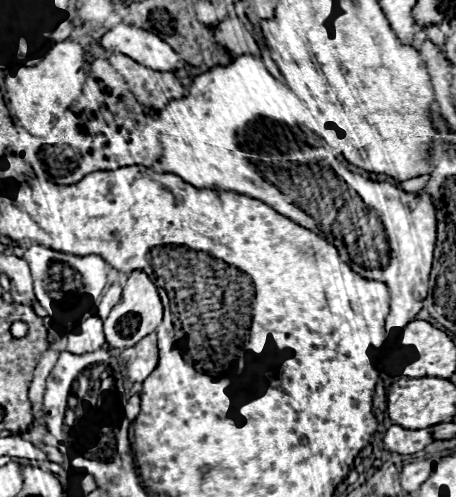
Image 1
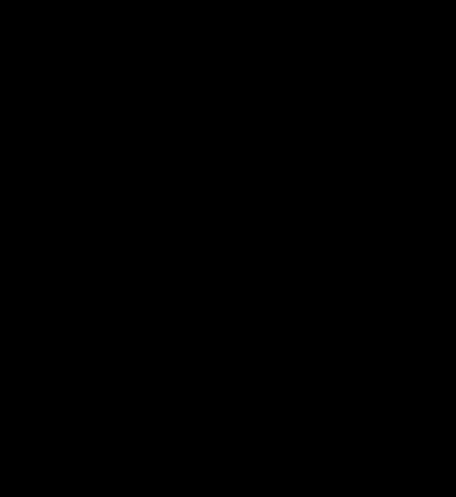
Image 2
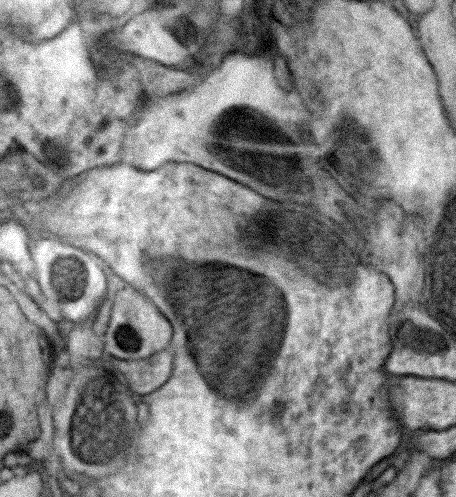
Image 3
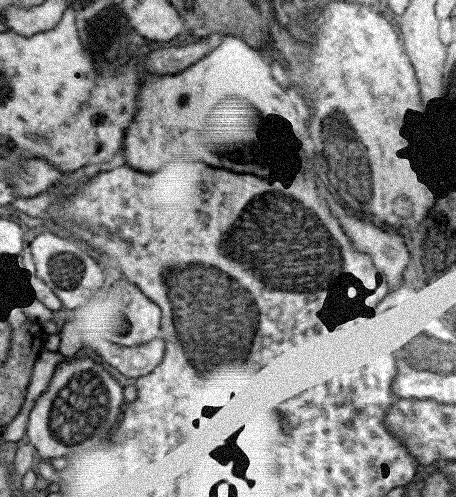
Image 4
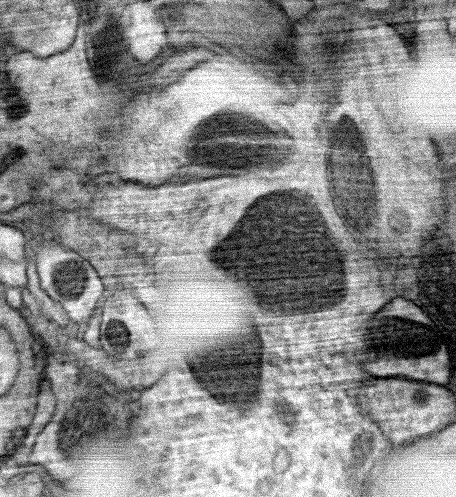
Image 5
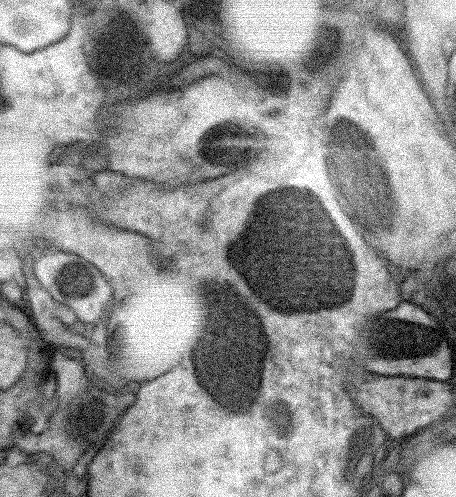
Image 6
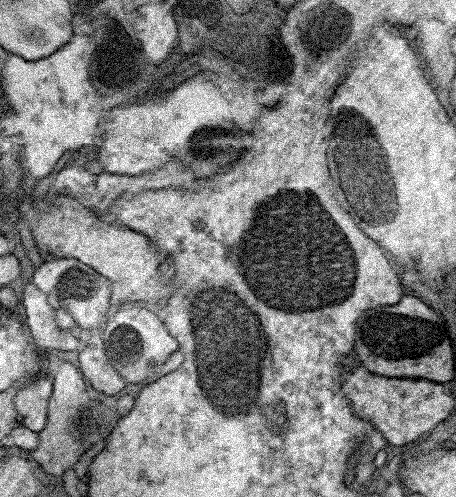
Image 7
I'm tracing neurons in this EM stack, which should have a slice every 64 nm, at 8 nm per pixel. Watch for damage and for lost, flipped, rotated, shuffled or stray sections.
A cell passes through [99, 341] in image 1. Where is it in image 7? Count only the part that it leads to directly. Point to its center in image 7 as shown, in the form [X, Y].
[61, 442]

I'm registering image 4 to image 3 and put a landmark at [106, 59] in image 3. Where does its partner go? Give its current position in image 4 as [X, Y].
[101, 42]

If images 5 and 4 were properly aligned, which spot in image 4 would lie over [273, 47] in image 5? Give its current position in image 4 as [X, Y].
[263, 36]

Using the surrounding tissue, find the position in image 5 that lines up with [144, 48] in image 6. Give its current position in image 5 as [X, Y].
[128, 51]

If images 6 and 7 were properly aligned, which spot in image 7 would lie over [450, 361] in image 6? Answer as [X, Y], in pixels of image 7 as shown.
[452, 361]

